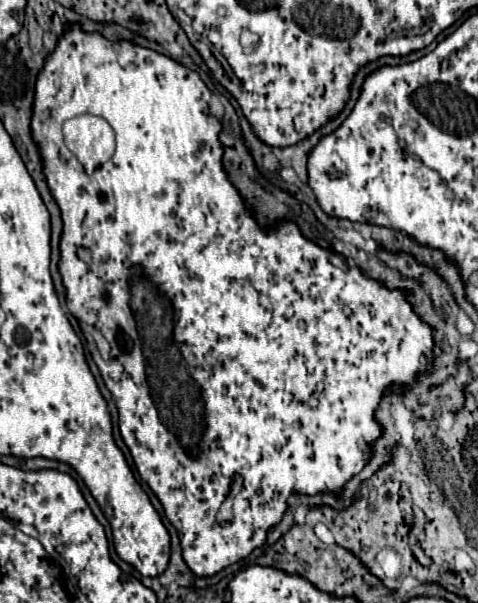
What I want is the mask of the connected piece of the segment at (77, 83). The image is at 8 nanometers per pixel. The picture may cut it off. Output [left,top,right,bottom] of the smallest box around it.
[31,23,435,577]

